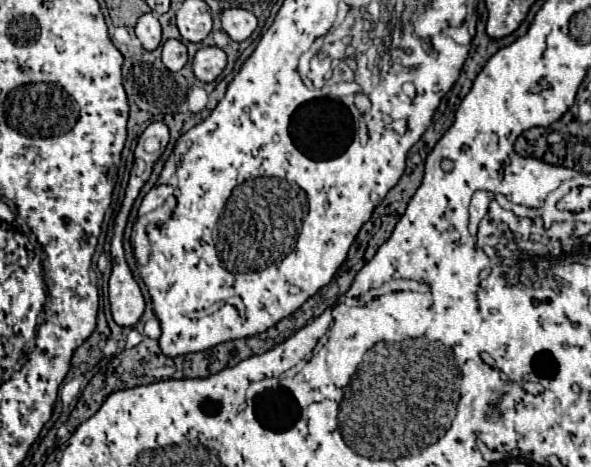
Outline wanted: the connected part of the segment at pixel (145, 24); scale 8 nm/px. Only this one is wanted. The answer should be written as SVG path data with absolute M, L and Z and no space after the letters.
M146 13L138 19L136 23L136 37L140 39L142 47L148 51L158 49L160 41L162 41L162 31L160 31L160 23L152 13Z

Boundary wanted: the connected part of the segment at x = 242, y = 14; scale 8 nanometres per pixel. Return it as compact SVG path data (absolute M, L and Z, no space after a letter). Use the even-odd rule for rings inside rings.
M228 9L222 13L222 27L232 41L246 41L254 33L256 25L256 17L246 9Z

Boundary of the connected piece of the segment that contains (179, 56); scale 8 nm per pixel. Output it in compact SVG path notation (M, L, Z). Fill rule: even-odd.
M170 39L162 45L162 63L170 69L170 71L180 71L188 61L188 51L182 45L182 41Z

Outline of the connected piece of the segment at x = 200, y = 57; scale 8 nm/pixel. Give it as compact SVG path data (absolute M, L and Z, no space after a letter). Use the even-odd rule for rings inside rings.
M218 47L200 49L194 57L194 75L204 81L212 83L226 67L226 53Z

